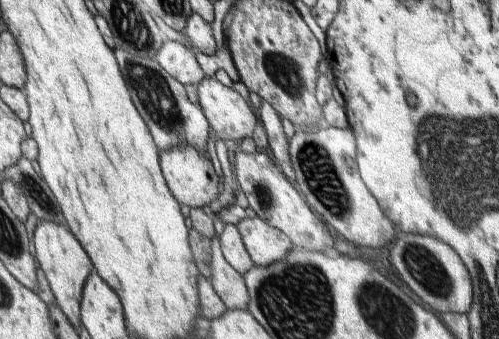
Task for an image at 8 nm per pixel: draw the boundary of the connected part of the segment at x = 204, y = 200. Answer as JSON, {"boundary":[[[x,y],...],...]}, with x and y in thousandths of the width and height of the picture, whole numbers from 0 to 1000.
{"boundary":[[[371,431],[363,440],[343,437],[327,445],[327,516],[335,516],[335,540],[343,540],[343,563],[359,599],[381,614],[411,611],[435,587],[439,563],[439,516],[415,457],[399,445],[393,434]]]}

